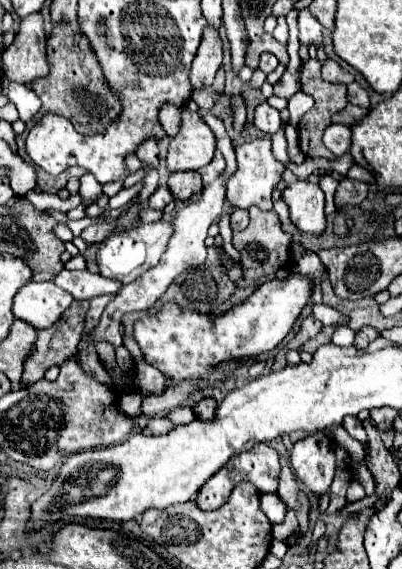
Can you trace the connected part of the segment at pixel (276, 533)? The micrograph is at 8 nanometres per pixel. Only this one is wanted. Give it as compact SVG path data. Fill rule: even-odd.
M288 510L285 516L285 520L281 524L275 524L273 526L273 538L275 540L281 540L285 542L291 534L299 529L299 522L296 516L295 511Z

